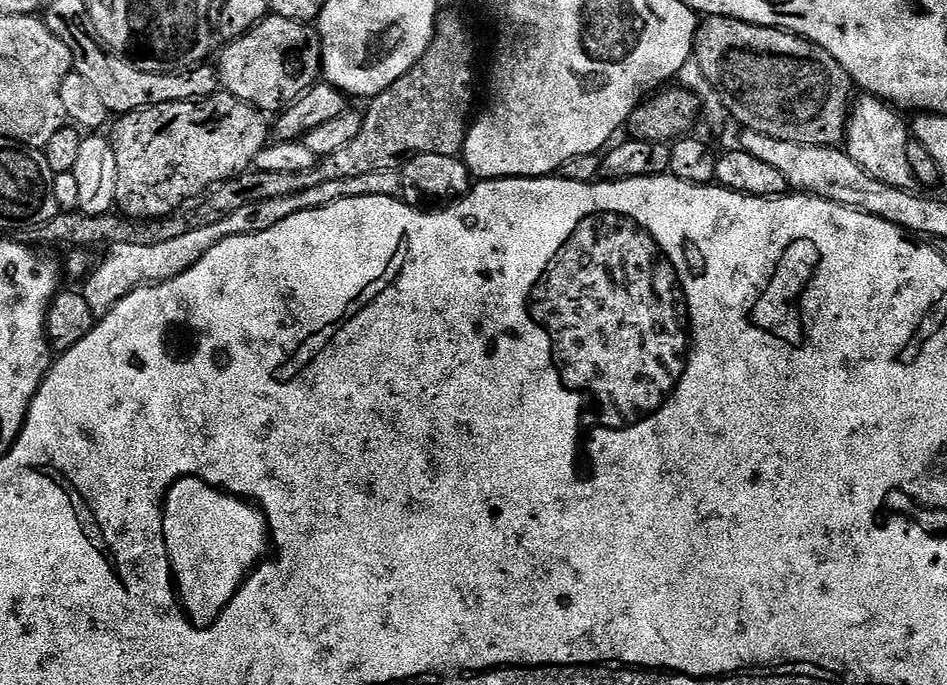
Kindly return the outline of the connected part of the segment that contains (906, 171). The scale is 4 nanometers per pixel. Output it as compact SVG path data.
M860 94L855 97L848 113L848 131L846 133L846 151L866 174L886 182L888 186L911 189L914 181L910 170L910 158L906 158L906 146L910 139L910 128L891 103L877 96Z

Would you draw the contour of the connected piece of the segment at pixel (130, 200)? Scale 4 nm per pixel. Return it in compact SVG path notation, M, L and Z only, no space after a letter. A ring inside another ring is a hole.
M223 90L204 100L170 102L137 112L127 112L115 121L116 137L112 136L110 140L116 149L118 162L116 208L124 211L121 213L133 221L156 222L171 217L189 200L203 196L217 184L223 184L225 180L232 180L249 171L270 140L270 124L264 120L267 120L265 113L259 108Z

